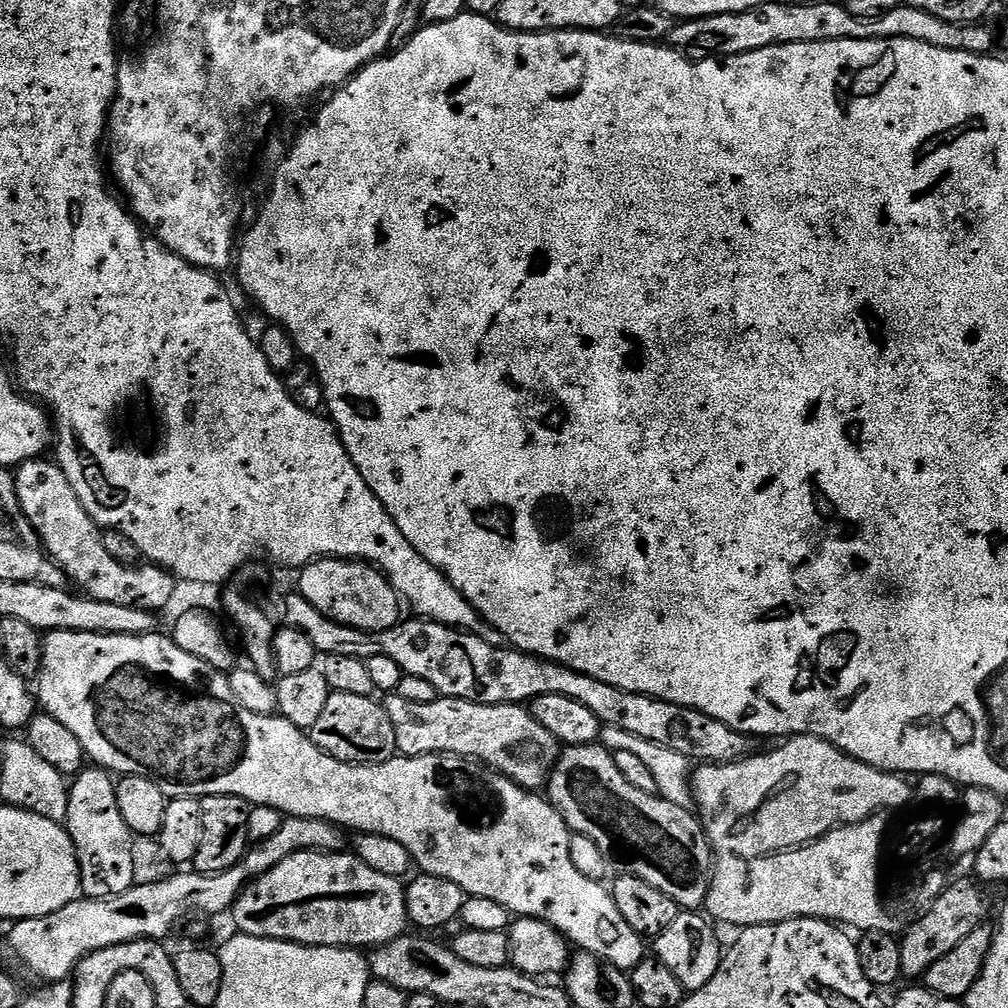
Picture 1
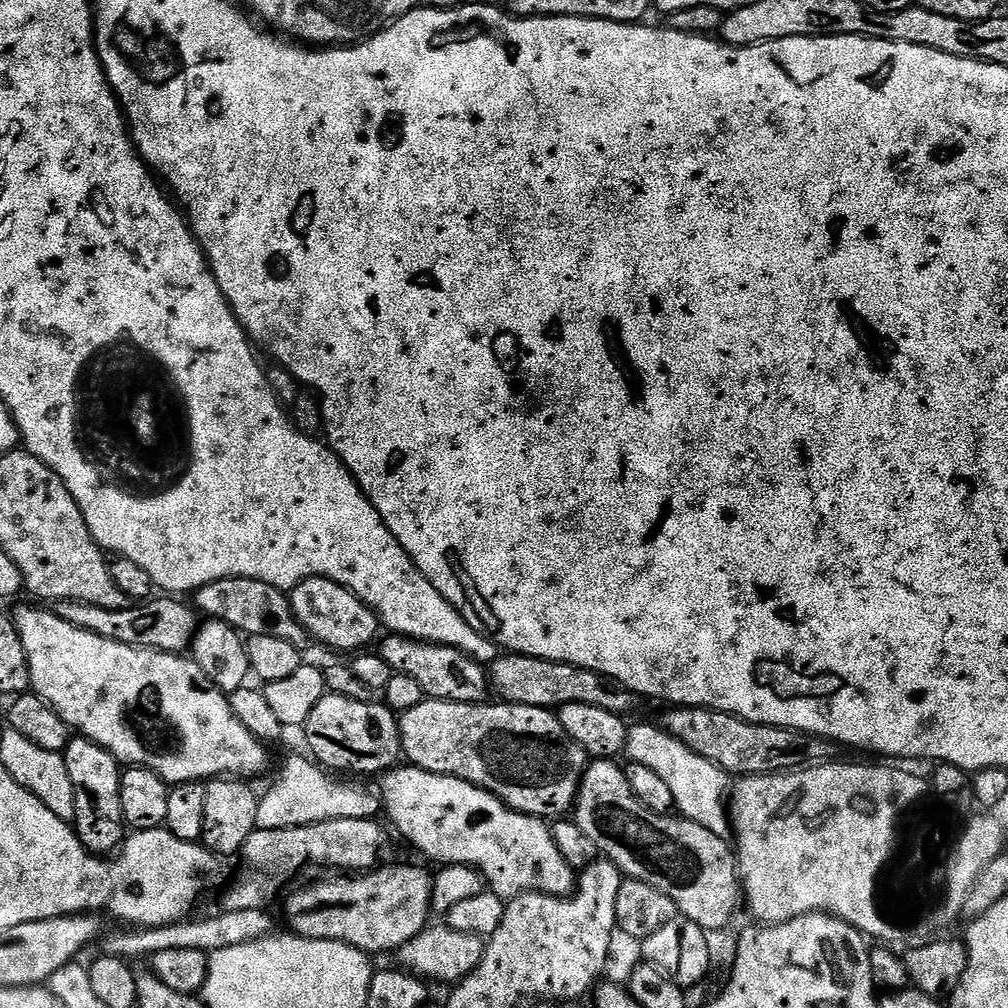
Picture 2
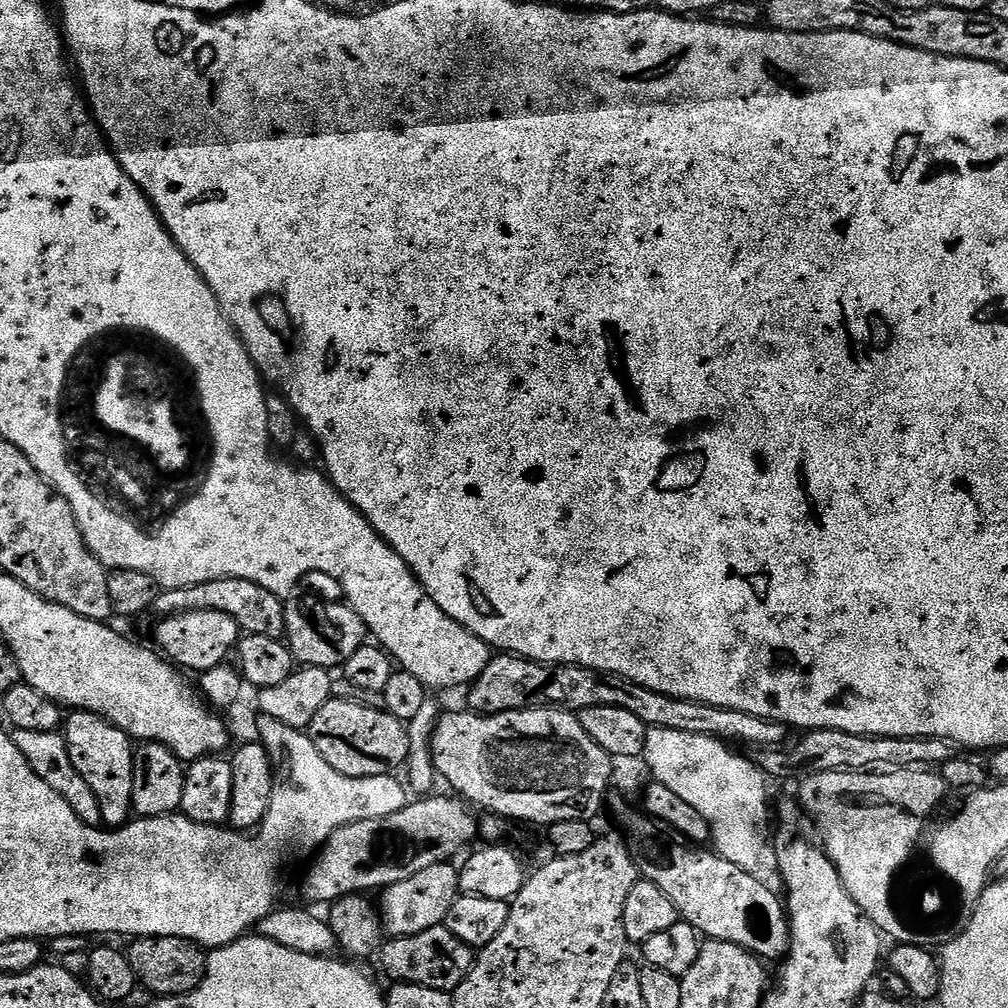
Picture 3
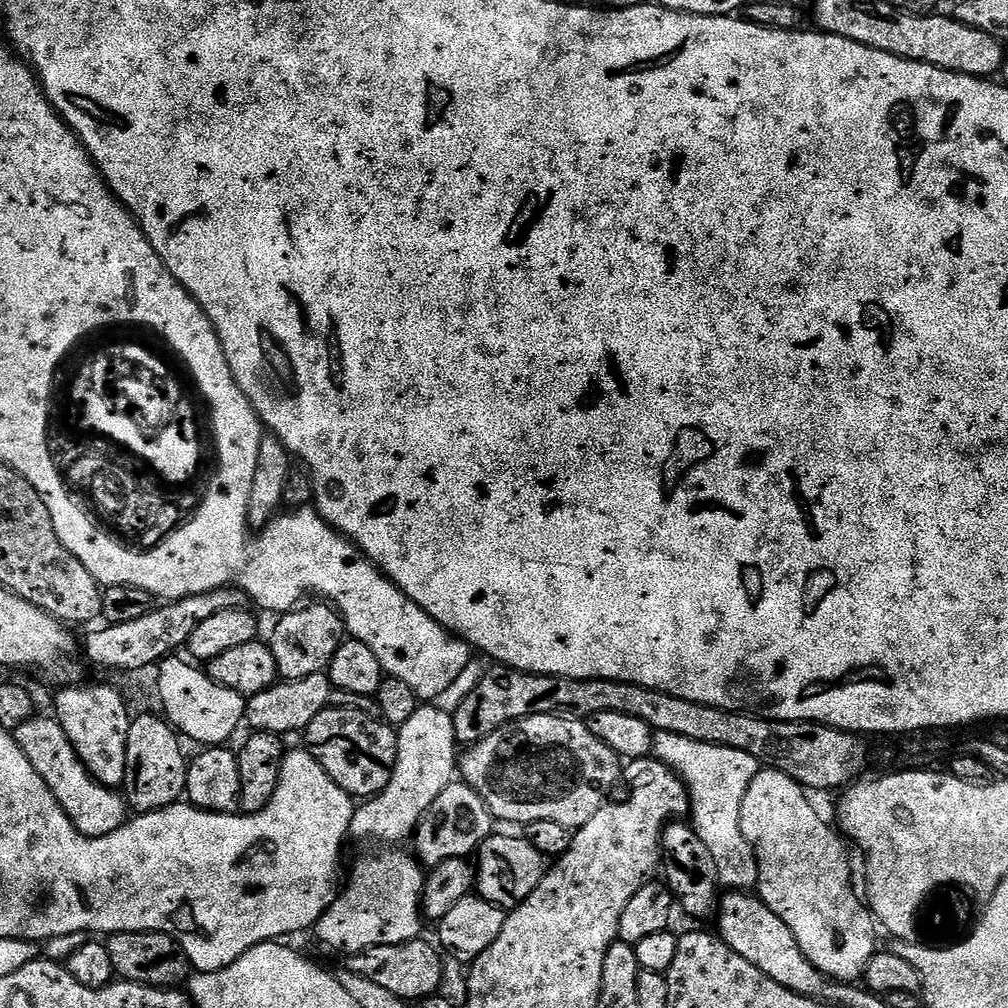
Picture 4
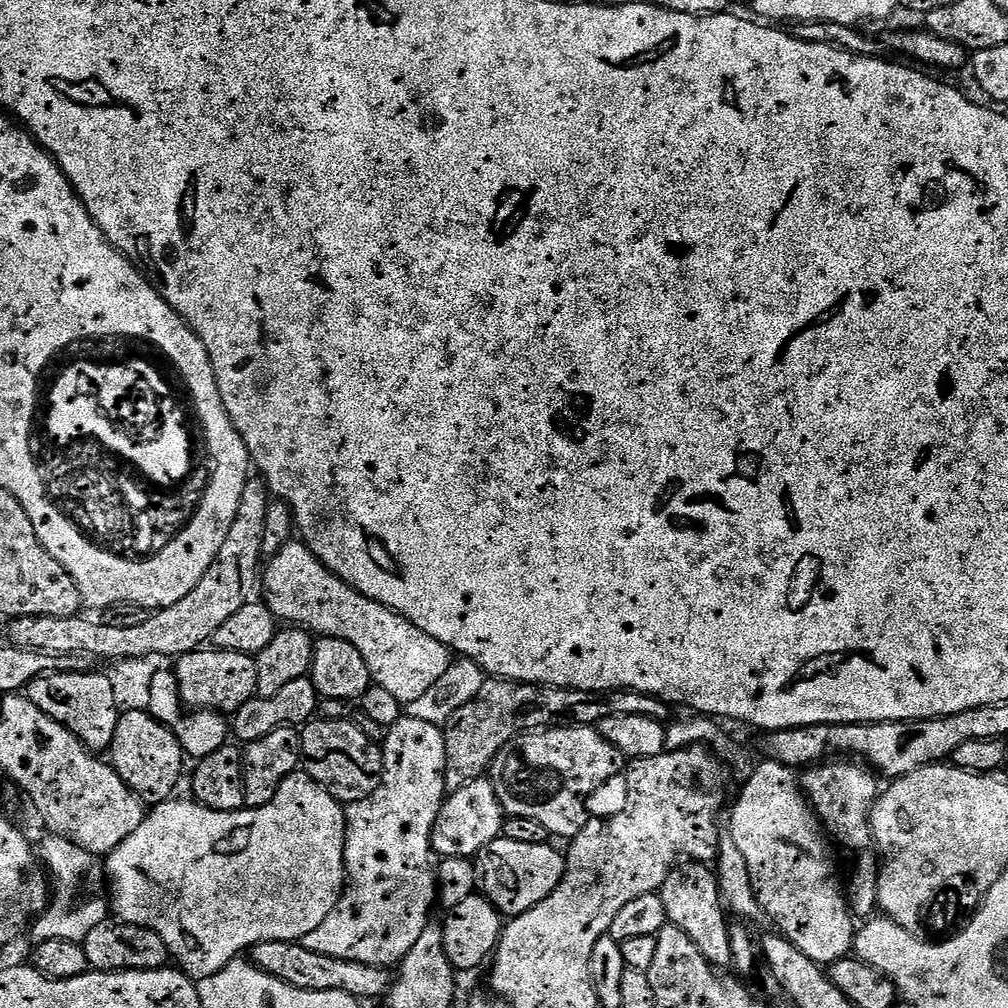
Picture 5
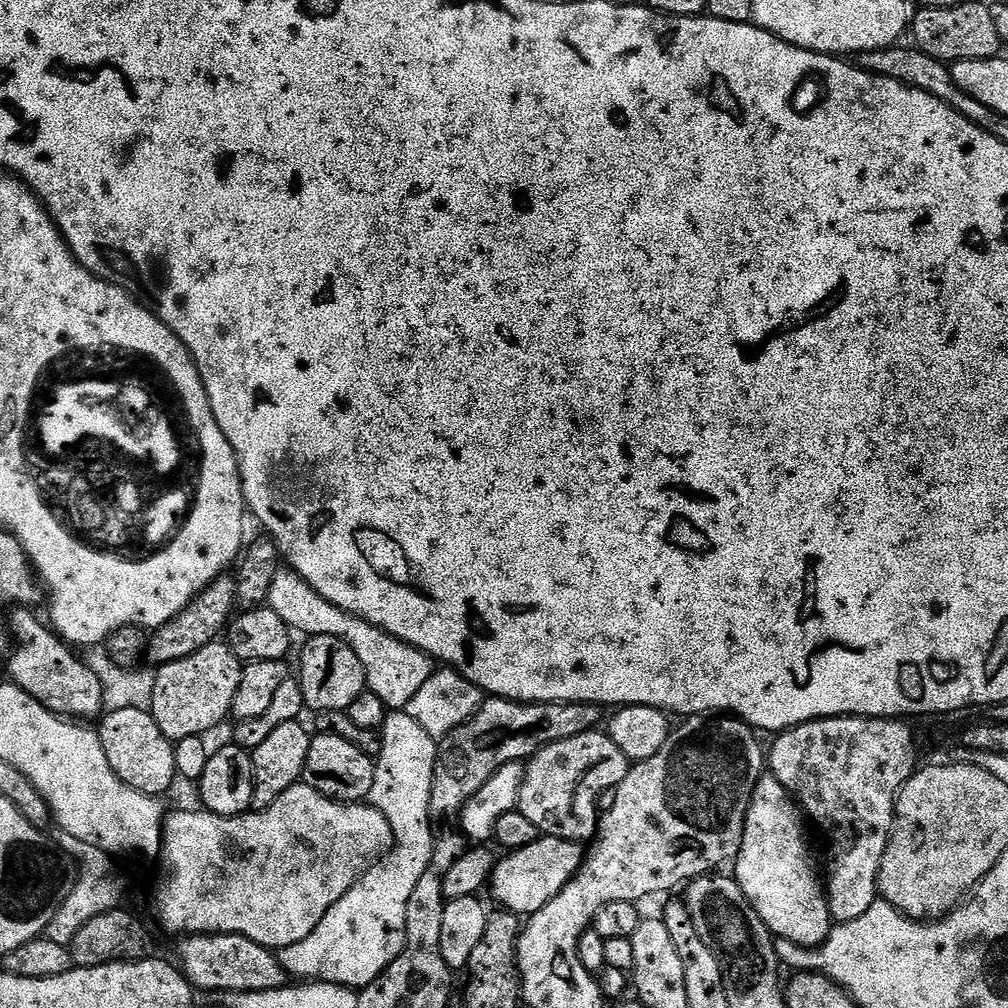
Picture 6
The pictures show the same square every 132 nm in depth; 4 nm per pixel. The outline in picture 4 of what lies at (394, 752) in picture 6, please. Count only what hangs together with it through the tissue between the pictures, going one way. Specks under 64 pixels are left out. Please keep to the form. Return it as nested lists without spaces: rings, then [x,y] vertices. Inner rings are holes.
[[[434,704],[417,707],[409,721],[399,725],[397,729],[395,766],[390,782],[377,796],[361,803],[364,805],[361,808],[359,805],[352,813],[351,839],[372,845],[357,858],[348,885],[339,889],[336,900],[328,907],[326,914],[320,916],[314,929],[314,935],[326,947],[333,948],[336,952],[344,952],[345,957],[357,956],[374,946],[405,944],[421,935],[425,869],[411,855],[408,857],[404,852],[395,852],[394,849],[383,848],[380,844],[400,844],[407,836],[409,839],[420,827],[420,821],[428,812],[434,798],[438,798],[438,794],[442,794],[442,790],[446,790],[446,786],[453,783],[458,772],[458,741],[452,717],[451,713],[438,710]]]

